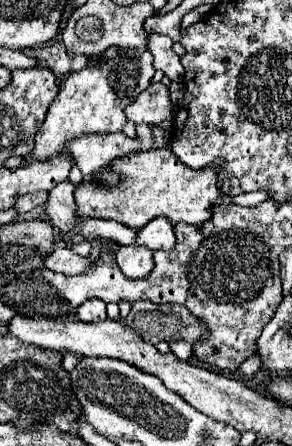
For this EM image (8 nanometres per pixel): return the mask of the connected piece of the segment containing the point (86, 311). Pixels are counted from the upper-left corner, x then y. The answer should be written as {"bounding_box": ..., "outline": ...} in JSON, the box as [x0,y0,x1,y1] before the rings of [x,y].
{"bounding_box":[77,300,107,322],"outline":[[[87,300],[85,304],[81,304],[77,308],[77,316],[81,322],[99,322],[99,320],[105,320],[107,314],[105,314],[105,302],[103,300]]]}

